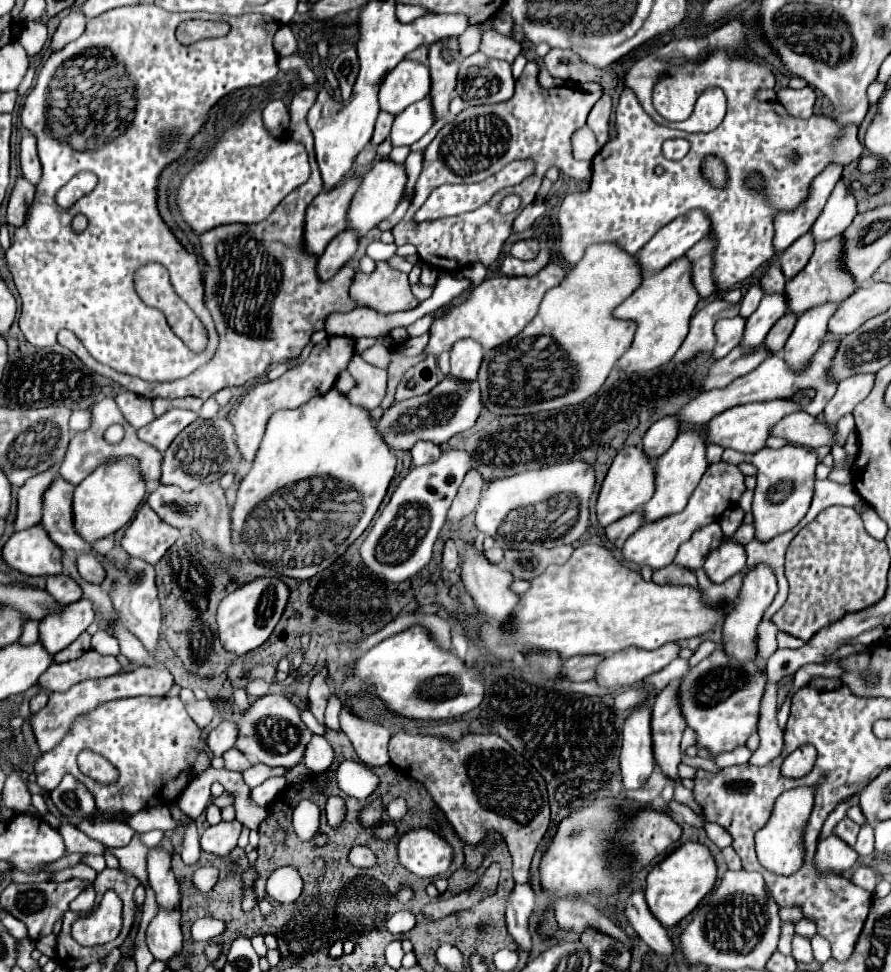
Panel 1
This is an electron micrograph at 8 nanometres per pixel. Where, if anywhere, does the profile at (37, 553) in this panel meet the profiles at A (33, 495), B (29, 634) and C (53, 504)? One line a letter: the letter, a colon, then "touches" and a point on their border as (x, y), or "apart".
A: touches (27, 528)
B: apart
C: touches (49, 538)

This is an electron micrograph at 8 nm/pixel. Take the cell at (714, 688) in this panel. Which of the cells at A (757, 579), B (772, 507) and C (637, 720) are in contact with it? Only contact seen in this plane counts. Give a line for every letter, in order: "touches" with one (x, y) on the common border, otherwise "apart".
A: touches (734, 658)
B: apart
C: apart

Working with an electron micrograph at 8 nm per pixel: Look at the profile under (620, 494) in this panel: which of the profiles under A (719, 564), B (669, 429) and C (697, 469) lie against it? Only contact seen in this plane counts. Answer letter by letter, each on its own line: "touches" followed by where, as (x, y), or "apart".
A: apart
B: touches (645, 455)
C: touches (653, 487)

